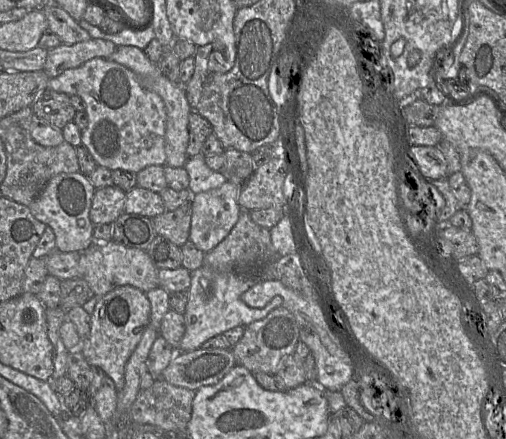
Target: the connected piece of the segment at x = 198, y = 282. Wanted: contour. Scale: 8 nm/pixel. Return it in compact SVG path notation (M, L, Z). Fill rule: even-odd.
M203 266L192 271L188 302L184 312L186 330L180 341L178 352L199 349L212 337L223 334L236 326L246 327L252 322L263 319L275 308L281 307L283 302L281 296L275 296L263 308L251 308L242 301L241 295L263 280L259 271L261 267L250 269L249 272L217 272Z

